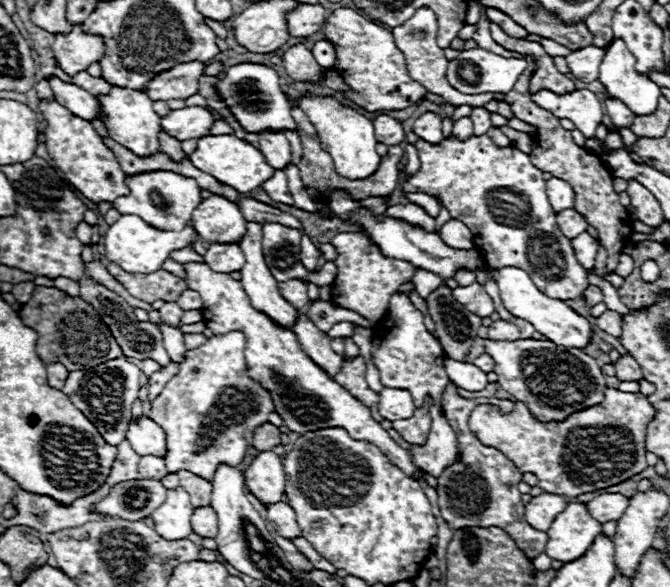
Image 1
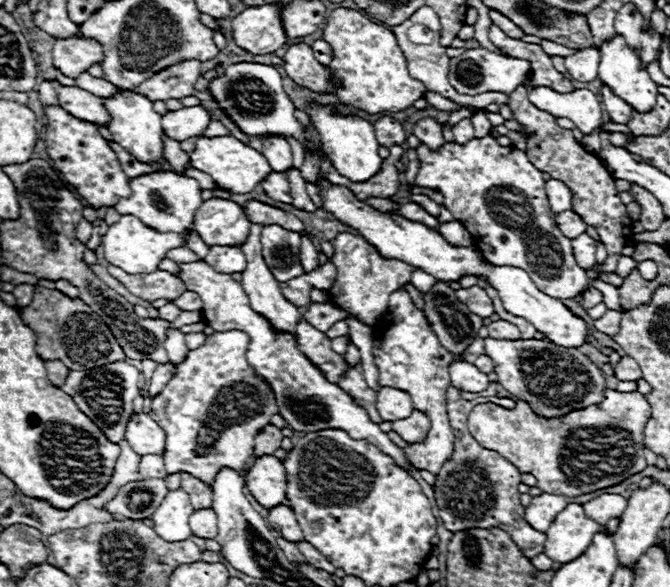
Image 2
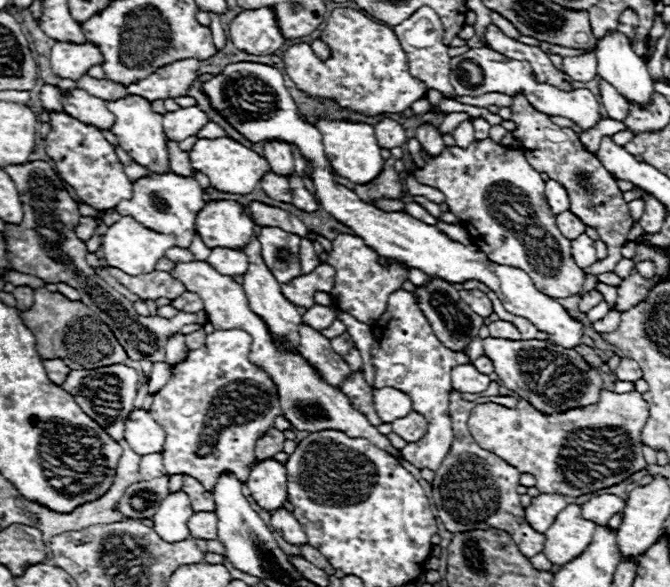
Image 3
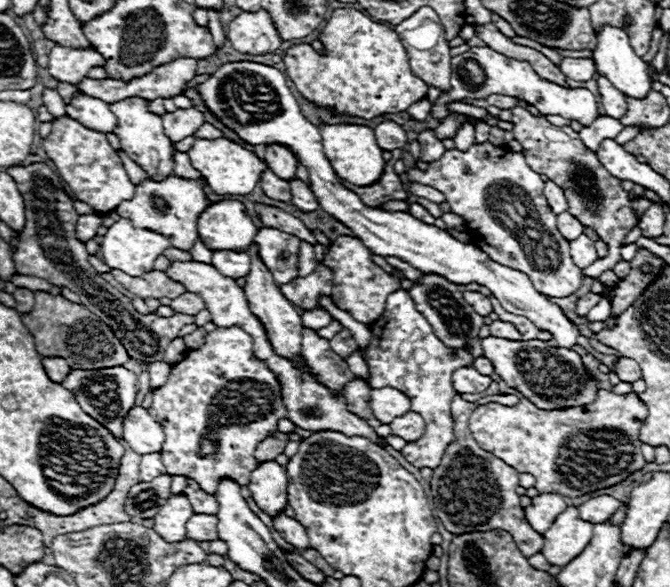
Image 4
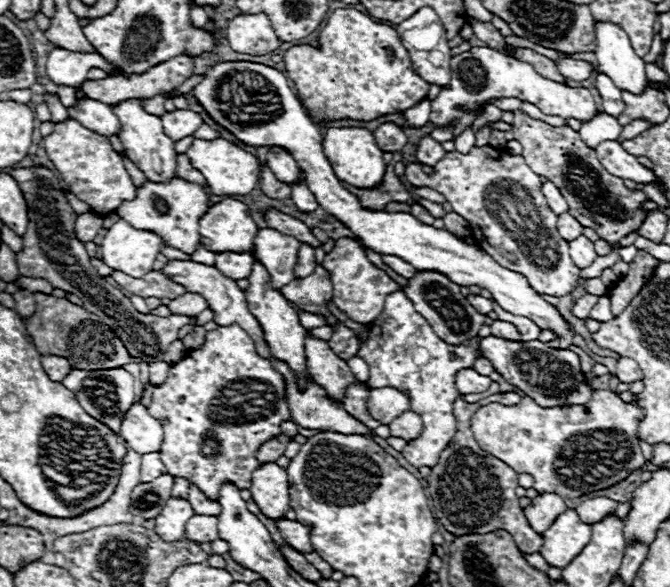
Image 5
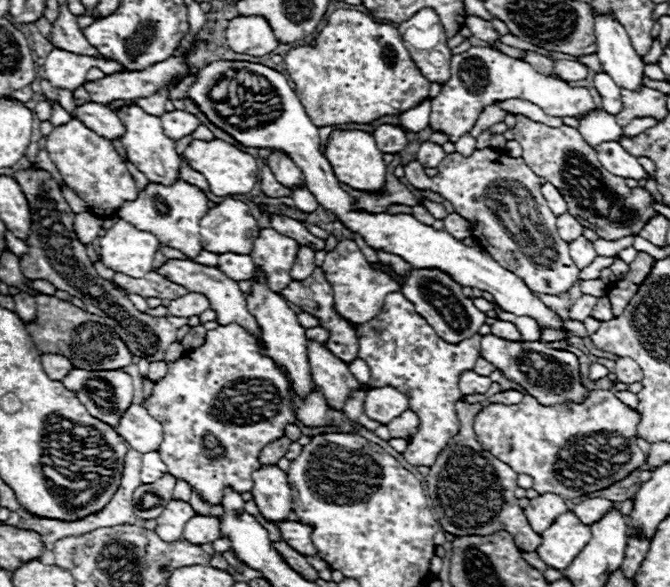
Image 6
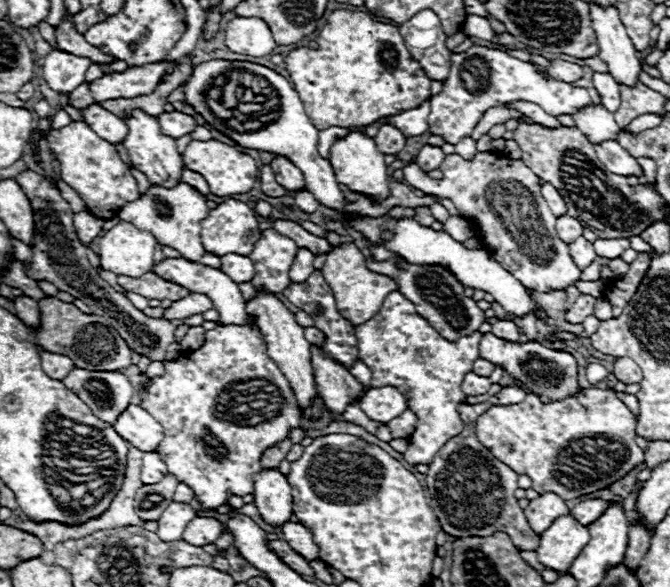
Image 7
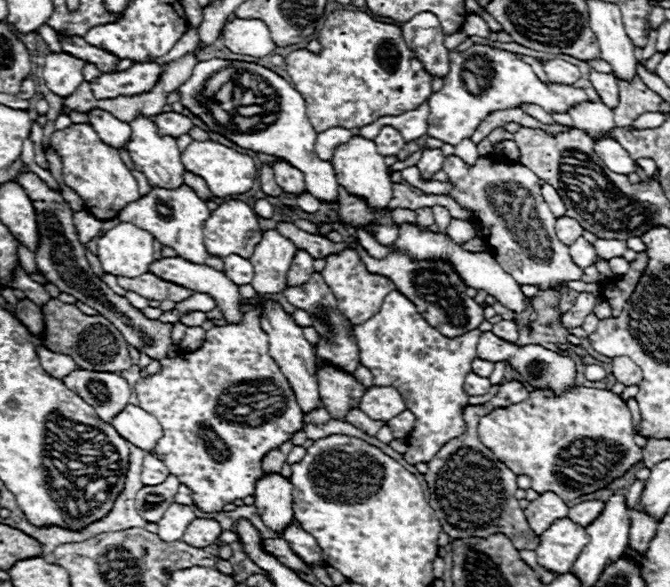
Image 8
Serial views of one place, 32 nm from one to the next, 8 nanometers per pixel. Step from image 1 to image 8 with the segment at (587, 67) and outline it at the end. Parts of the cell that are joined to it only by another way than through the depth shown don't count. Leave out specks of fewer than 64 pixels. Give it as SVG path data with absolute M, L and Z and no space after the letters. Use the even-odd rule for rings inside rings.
M548 60L544 64L544 72L548 76L548 80L556 80L558 84L574 84L580 78L580 70L578 66L564 62L564 60Z

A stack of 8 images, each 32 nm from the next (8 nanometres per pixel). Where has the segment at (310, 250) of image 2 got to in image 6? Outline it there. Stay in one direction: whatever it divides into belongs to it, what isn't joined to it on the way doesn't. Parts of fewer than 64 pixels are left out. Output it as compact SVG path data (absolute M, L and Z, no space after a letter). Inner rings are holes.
M301 246L298 250L298 264L294 264L294 272L290 274L294 276L294 280L304 280L314 272L314 268L314 250L308 246Z

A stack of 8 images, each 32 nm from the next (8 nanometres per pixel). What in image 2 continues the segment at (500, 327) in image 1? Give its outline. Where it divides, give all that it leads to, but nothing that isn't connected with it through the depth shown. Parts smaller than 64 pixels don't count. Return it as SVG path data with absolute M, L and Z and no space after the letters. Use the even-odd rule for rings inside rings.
M506 320L492 322L488 330L490 330L490 338L496 338L496 340L518 340L520 338L520 330Z

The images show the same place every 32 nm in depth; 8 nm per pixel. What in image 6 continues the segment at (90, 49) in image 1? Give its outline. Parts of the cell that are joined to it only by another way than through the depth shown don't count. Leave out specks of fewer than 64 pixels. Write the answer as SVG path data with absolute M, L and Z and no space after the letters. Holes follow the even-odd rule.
M54 48L44 62L44 74L46 80L50 80L52 86L56 88L78 88L86 82L86 72L96 66L104 74L114 74L122 72L122 66L104 58L94 58L94 56L82 56L82 54L72 54L60 48Z

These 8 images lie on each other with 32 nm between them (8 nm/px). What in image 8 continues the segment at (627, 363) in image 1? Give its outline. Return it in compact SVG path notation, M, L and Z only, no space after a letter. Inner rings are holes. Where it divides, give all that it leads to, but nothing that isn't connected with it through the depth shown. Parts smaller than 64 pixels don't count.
M618 356L612 360L612 374L624 386L632 386L632 384L638 384L642 380L642 370L626 356Z

